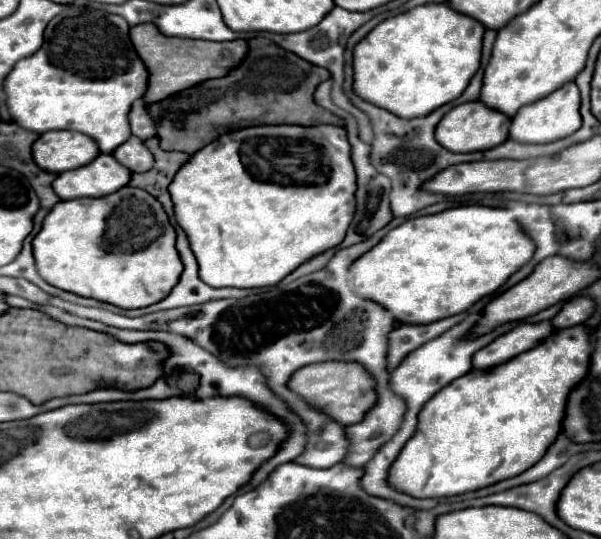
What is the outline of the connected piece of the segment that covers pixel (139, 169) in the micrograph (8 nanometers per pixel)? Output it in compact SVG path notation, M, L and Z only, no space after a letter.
M131 137L113 151L113 157L133 173L143 173L153 167L153 155L147 151L141 139Z

